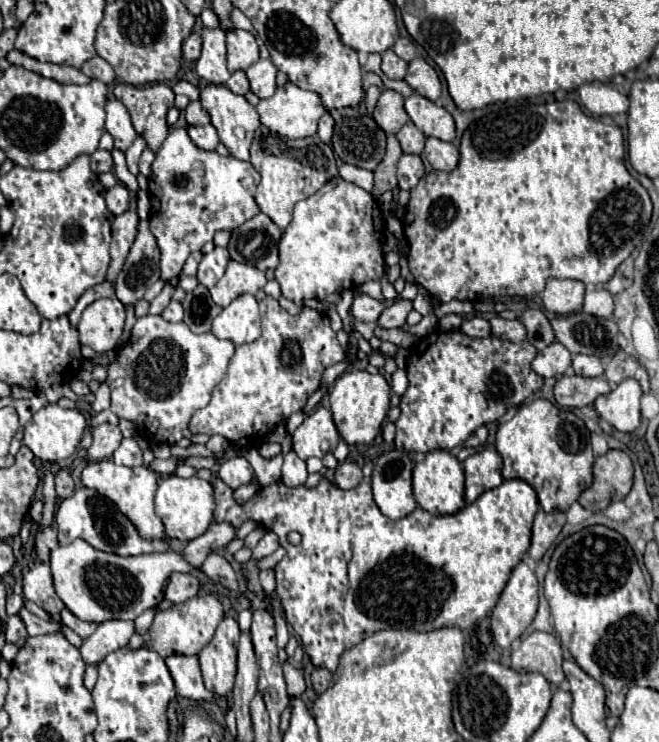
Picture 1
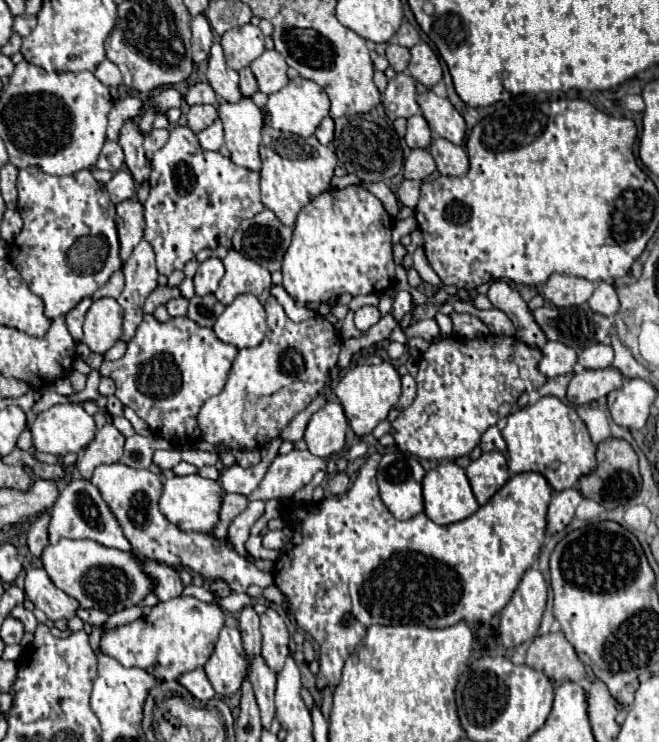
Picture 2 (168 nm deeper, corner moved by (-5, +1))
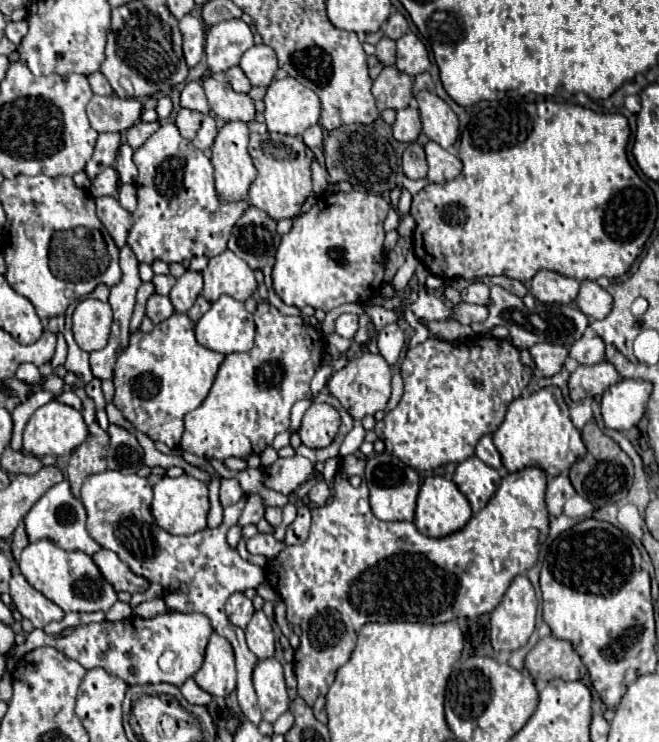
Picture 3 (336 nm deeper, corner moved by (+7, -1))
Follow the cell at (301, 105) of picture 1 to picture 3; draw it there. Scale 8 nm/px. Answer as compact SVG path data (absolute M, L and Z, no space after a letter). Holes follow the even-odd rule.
M294 78L274 80L264 96L264 120L270 132L300 136L320 118L320 98Z

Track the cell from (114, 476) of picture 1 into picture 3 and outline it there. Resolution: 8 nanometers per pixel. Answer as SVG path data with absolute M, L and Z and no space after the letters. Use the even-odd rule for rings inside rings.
M116 470L92 474L82 484L80 500L84 502L88 512L88 532L92 532L92 538L102 548L116 552L118 558L136 574L148 578L150 582L160 582L164 586L164 600L168 610L206 614L214 626L214 632L218 632L232 644L238 670L238 704L246 720L250 720L252 724L260 724L262 714L256 704L256 690L252 684L252 672L258 660L246 646L244 630L232 626L232 622L224 614L228 596L248 588L258 588L264 582L264 570L242 560L240 554L236 550L230 550L226 542L226 532L230 530L230 526L236 524L244 506L238 506L238 502L228 506L218 528L207 527L192 536L174 536L156 526L150 512L152 486L138 474L122 474Z

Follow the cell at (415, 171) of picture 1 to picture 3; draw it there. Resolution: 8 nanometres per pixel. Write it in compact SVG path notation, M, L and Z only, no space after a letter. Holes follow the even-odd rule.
M416 142L408 144L408 148L404 150L404 154L402 154L402 172L412 180L426 178L428 164L426 164L426 158L424 158L424 148L420 144L416 144Z

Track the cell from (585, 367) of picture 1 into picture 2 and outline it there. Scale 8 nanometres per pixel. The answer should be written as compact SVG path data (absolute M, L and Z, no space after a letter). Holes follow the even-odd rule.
M596 344L578 356L578 364L588 368L588 370L598 370L598 368L608 368L614 360L614 350L610 344Z

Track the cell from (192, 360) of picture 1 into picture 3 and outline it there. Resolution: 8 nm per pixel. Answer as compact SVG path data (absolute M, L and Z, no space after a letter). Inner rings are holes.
M172 314L168 320L160 322L152 332L136 330L130 334L130 344L122 350L114 366L114 406L130 420L140 432L148 434L154 442L164 442L168 448L178 448L184 432L184 416L198 408L208 396L216 372L222 364L224 356L220 352L208 350L196 342L194 322L186 314Z

